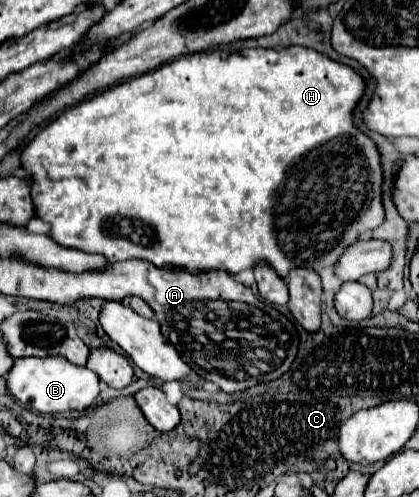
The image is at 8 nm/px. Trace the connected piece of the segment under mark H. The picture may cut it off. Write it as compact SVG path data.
M290 45L286 49L240 49L224 51L212 49L180 57L156 71L126 79L92 99L80 101L80 105L64 109L54 121L50 121L22 151L20 165L30 173L30 195L34 213L38 219L50 225L52 239L62 247L82 249L88 253L100 253L110 263L144 259L156 267L186 267L198 273L200 269L226 269L238 273L254 267L258 261L270 263L280 277L286 277L292 267L332 267L350 243L364 231L376 229L384 221L382 209L382 169L380 155L374 143L352 125L352 109L364 93L364 79L348 65L336 63L326 55Z

